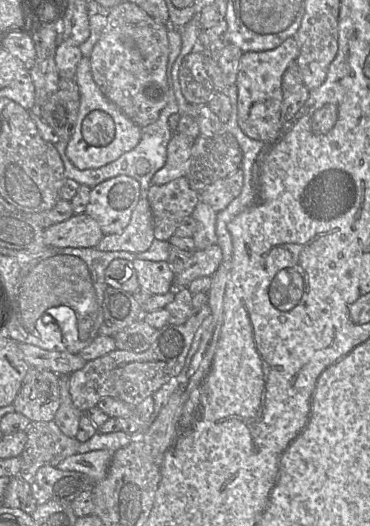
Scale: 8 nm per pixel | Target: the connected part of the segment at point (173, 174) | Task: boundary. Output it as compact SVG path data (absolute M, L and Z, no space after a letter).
M173 133L167 145L166 163L153 176L152 185L163 185L186 176L194 140L183 134Z

